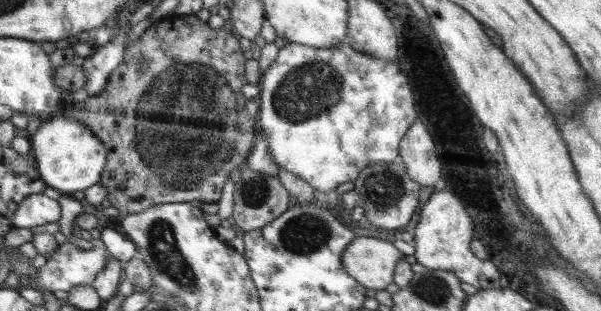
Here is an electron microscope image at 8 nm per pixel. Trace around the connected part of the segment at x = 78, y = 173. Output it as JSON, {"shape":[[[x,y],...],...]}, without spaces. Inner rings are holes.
{"shape":[[[61,114],[53,115],[42,122],[32,140],[31,154],[46,186],[56,188],[62,194],[71,194],[84,191],[100,181],[107,162],[107,149],[85,123]]]}

